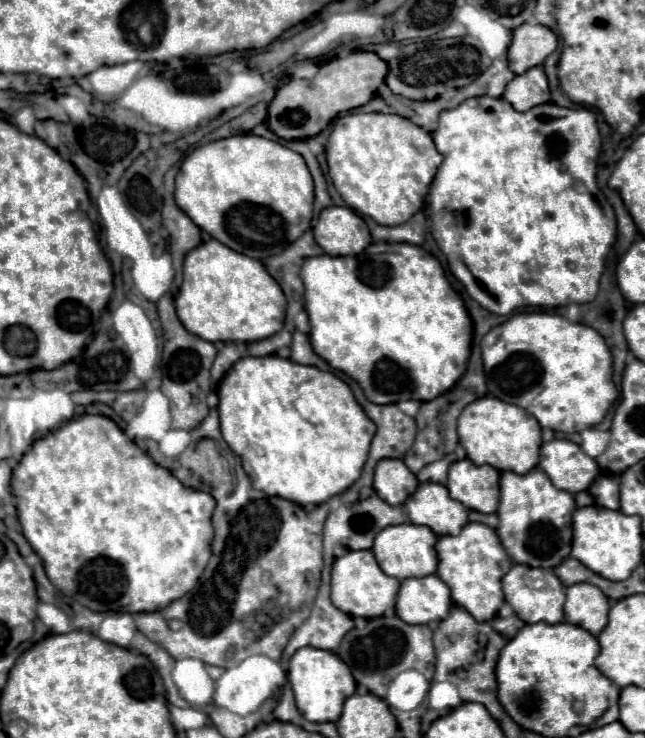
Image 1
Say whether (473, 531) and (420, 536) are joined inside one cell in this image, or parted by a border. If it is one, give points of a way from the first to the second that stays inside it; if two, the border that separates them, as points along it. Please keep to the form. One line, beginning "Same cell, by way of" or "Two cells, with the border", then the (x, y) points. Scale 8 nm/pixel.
Two cells, with the border (436, 573), (437, 552), (434, 547), (439, 537)

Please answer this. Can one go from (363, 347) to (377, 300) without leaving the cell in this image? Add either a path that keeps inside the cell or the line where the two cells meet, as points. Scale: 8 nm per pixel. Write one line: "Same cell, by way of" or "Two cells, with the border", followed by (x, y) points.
Same cell, by way of (360, 322)

